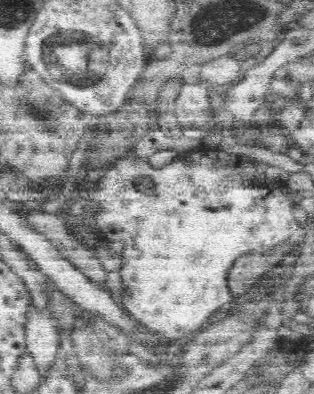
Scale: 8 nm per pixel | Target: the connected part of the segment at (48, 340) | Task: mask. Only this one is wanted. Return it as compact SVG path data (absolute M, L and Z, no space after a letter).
M32 308L32 318L28 321L26 327L26 339L27 339L27 353L31 356L35 368L39 371L40 377L46 375L53 369L53 363L56 363L55 357L57 357L57 331L55 331L55 323L49 319L47 312L36 312Z

